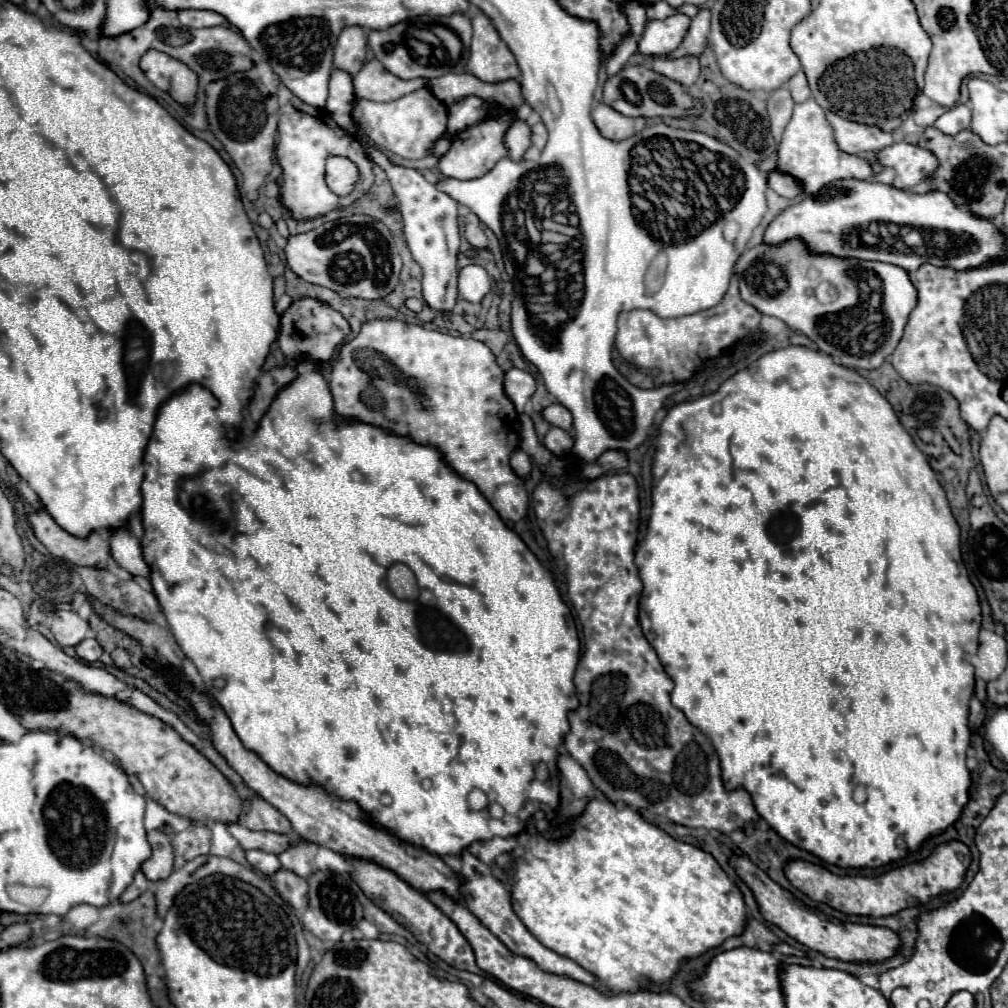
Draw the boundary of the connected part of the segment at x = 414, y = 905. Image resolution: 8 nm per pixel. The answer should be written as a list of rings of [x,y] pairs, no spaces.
[[[351,859],[351,861],[355,865],[353,881],[363,889],[363,893],[377,907],[381,907],[385,913],[389,913],[399,925],[409,929],[415,935],[415,939],[425,943],[429,947],[429,951],[435,953],[437,957],[441,957],[445,963],[453,965],[455,969],[465,969],[465,971],[483,975],[483,971],[475,963],[475,955],[473,955],[469,941],[463,937],[463,933],[457,929],[457,925],[445,913],[441,913],[439,907],[435,907],[419,891],[407,887],[407,883],[403,883],[403,879],[399,879],[393,871],[383,871],[383,867],[375,867],[375,863],[359,863],[359,859]]]

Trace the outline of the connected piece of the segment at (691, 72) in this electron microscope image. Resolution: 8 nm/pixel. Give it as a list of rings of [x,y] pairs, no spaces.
[[[685,55],[685,57],[679,57],[679,59],[657,57],[657,59],[653,59],[651,69],[655,73],[661,73],[661,75],[681,83],[683,87],[689,87],[699,77],[699,59],[695,55]]]

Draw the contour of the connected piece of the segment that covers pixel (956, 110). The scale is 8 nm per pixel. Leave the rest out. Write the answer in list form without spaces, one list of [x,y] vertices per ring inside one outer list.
[[[955,105],[953,109],[945,111],[935,121],[935,127],[941,129],[945,135],[957,135],[959,131],[967,129],[969,123],[971,123],[971,109],[969,109],[969,105]]]

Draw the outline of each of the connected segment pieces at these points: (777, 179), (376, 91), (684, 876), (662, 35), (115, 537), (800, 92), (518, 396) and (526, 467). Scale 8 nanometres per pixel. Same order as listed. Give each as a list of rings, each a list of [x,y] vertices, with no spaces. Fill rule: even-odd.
[[[777,169],[769,173],[769,185],[771,185],[779,195],[783,195],[783,197],[787,197],[787,199],[797,199],[797,197],[803,195],[803,187],[799,185],[799,181],[797,181],[795,177],[783,173],[783,171],[777,171]]]
[[[371,59],[363,65],[363,69],[353,77],[353,93],[359,99],[367,101],[391,101],[399,99],[411,91],[425,87],[425,79],[403,81],[391,75],[377,59]]]
[[[593,799],[585,807],[585,813],[581,815],[581,819],[577,819],[575,831],[567,839],[547,841],[547,839],[543,839],[539,835],[529,837],[527,833],[521,833],[517,837],[517,841],[519,841],[519,847],[515,851],[511,851],[511,855],[515,857],[515,863],[517,863],[517,873],[515,873],[517,883],[513,885],[513,891],[511,891],[511,901],[513,901],[515,913],[519,915],[523,925],[545,947],[549,947],[551,951],[555,951],[555,953],[559,953],[563,957],[573,959],[575,963],[579,963],[583,969],[593,973],[601,983],[605,983],[613,991],[637,993],[637,991],[643,991],[643,989],[651,989],[651,991],[663,993],[663,991],[667,991],[665,989],[667,983],[671,983],[677,977],[683,961],[695,959],[695,957],[707,953],[709,949],[721,947],[725,939],[737,937],[737,935],[741,935],[745,931],[747,915],[745,915],[743,893],[729,879],[729,875],[721,869],[721,865],[713,859],[713,855],[703,851],[703,849],[699,849],[699,847],[693,847],[693,845],[687,845],[687,843],[681,843],[681,841],[669,837],[665,831],[661,831],[659,827],[655,827],[655,825],[647,823],[643,817],[639,817],[631,807],[617,807],[617,805],[609,803],[609,801]]]
[[[673,13],[661,21],[647,21],[639,41],[641,55],[669,55],[673,53],[691,27],[691,19],[683,13]]]
[[[119,529],[111,533],[111,555],[119,567],[129,571],[133,577],[149,579],[151,569],[143,559],[143,551],[139,541],[133,537],[129,529]]]
[[[799,71],[797,75],[793,75],[793,77],[789,79],[787,87],[789,87],[795,103],[801,103],[801,101],[805,101],[805,99],[811,95],[811,89],[809,89],[809,85],[807,85],[807,79],[805,79],[803,71]]]
[[[509,369],[504,375],[504,390],[518,414],[523,414],[527,401],[535,393],[535,379],[529,371]]]
[[[517,449],[515,455],[511,455],[511,467],[519,477],[527,477],[531,473],[531,457],[525,451]]]

